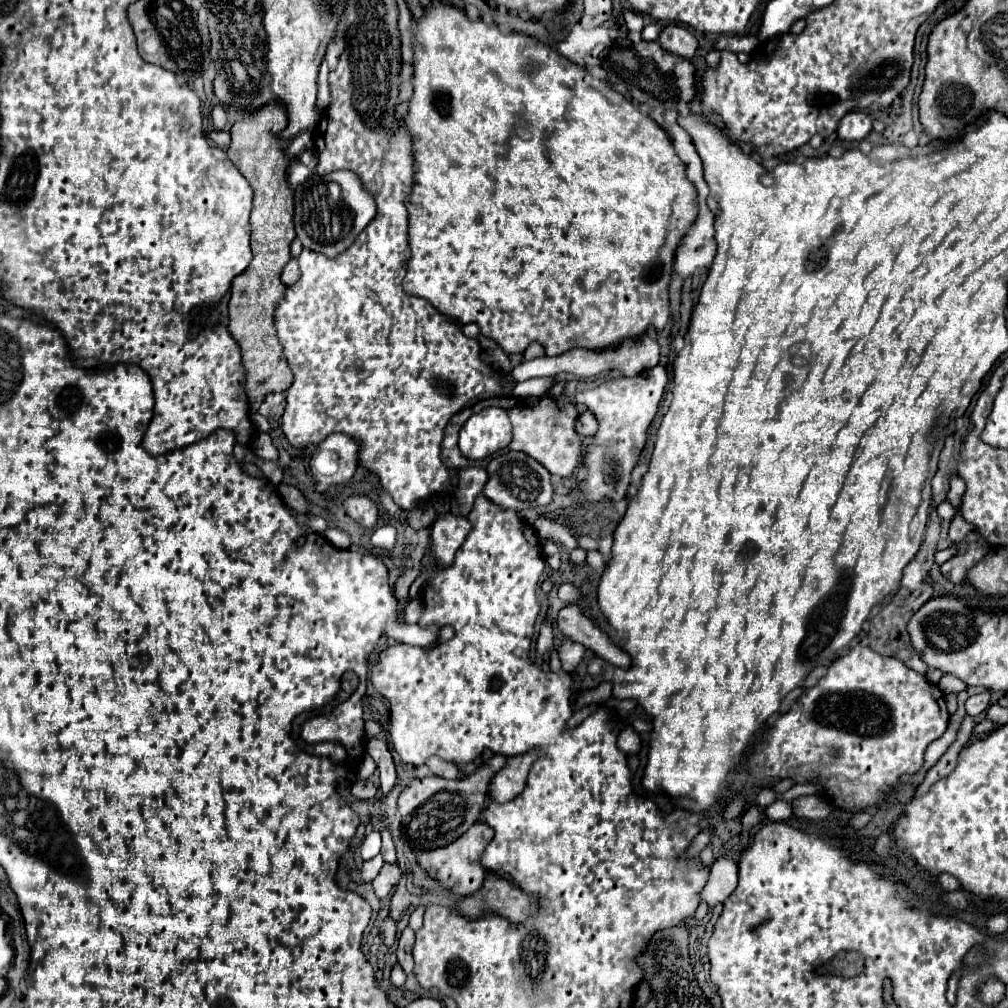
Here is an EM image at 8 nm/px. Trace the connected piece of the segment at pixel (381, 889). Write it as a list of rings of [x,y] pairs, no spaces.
[[[388,863],[382,866],[380,874],[372,880],[372,886],[374,886],[376,896],[378,896],[378,898],[388,896],[388,894],[394,890],[394,886],[398,884],[400,876],[402,876],[402,872],[400,872],[400,868],[398,868],[398,866]]]

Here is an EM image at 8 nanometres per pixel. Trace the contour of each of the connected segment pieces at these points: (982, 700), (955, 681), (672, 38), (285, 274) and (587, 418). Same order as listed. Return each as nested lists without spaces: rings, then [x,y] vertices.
[[[982,692],[982,694],[976,694],[976,696],[970,696],[966,700],[966,714],[970,716],[978,716],[980,712],[984,712],[986,708],[990,706],[990,692]]]
[[[944,674],[944,676],[940,678],[940,682],[938,682],[938,688],[940,688],[944,694],[958,694],[958,692],[966,690],[966,684],[964,684],[960,678],[952,676],[952,674]]]
[[[674,24],[666,26],[666,28],[660,32],[658,44],[660,44],[664,50],[668,50],[668,52],[672,52],[672,54],[678,54],[678,56],[682,56],[682,58],[688,58],[688,60],[696,54],[696,46],[698,46],[698,44],[696,44],[696,38],[694,38],[686,28],[674,26]]]
[[[290,258],[290,262],[282,268],[282,282],[284,284],[294,284],[298,278],[300,278],[298,262],[296,262],[296,258]]]
[[[584,412],[578,416],[578,420],[576,420],[576,432],[578,434],[594,436],[596,428],[598,428],[598,422],[596,422],[596,416],[592,412]]]

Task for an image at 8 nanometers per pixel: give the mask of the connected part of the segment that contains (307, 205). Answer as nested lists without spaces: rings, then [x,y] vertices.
[[[338,170],[332,174],[312,174],[304,184],[294,190],[294,226],[296,236],[302,240],[304,248],[322,252],[328,258],[336,258],[344,252],[356,236],[368,226],[376,214],[376,204],[372,194],[362,188],[362,182],[350,170]]]

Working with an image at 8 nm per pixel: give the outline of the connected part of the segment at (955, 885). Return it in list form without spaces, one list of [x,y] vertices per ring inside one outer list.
[[[943,873],[940,878],[940,886],[946,890],[946,892],[954,892],[954,890],[960,890],[960,880],[956,876],[950,873]]]

